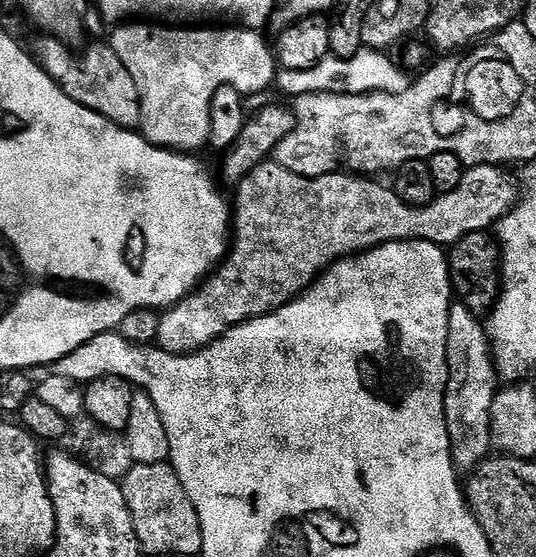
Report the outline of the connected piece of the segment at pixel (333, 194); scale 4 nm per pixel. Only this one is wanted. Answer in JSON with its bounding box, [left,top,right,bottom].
[156,162,519,356]

